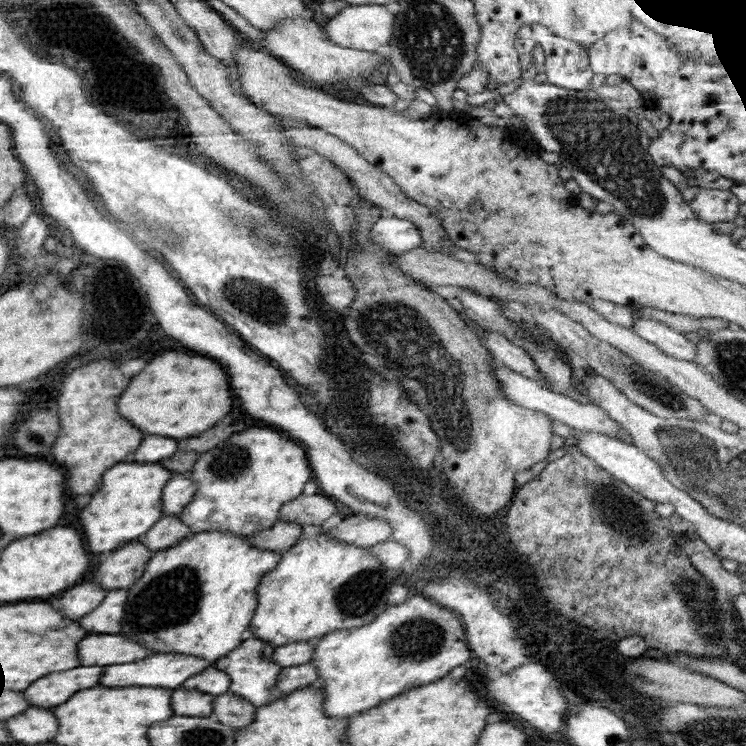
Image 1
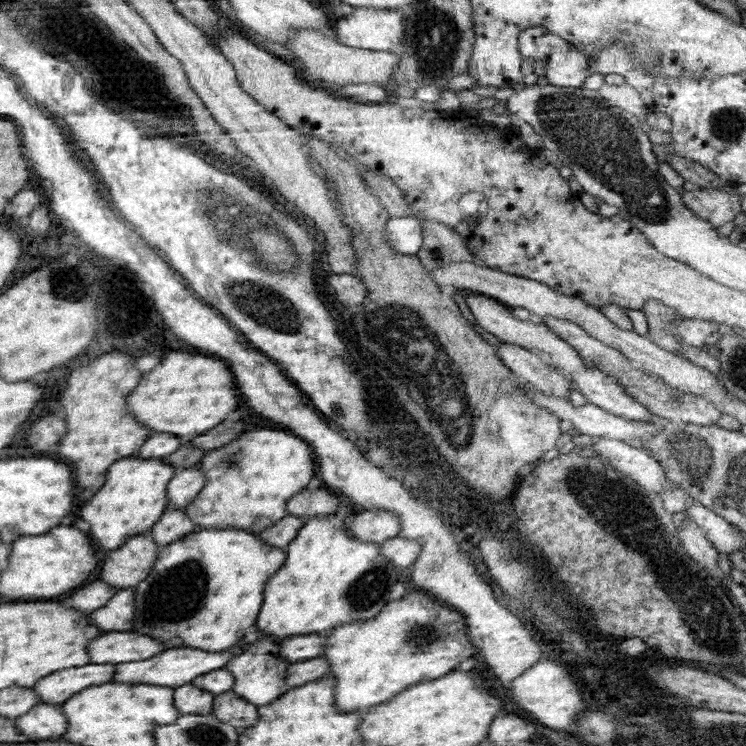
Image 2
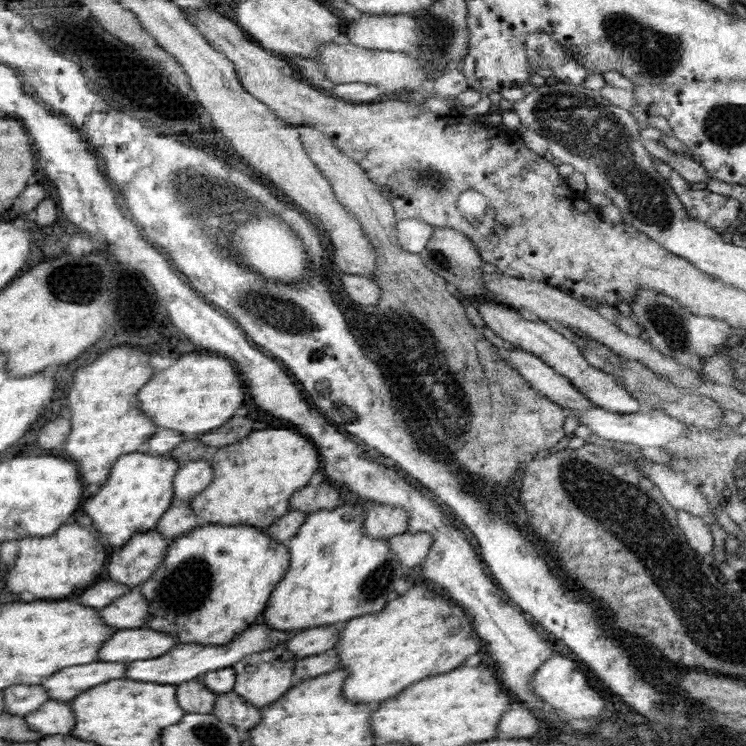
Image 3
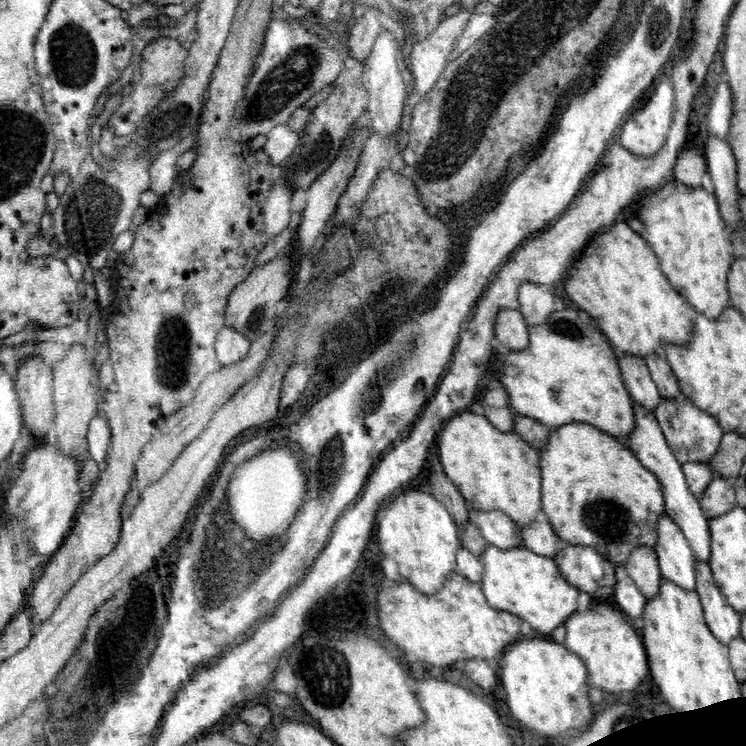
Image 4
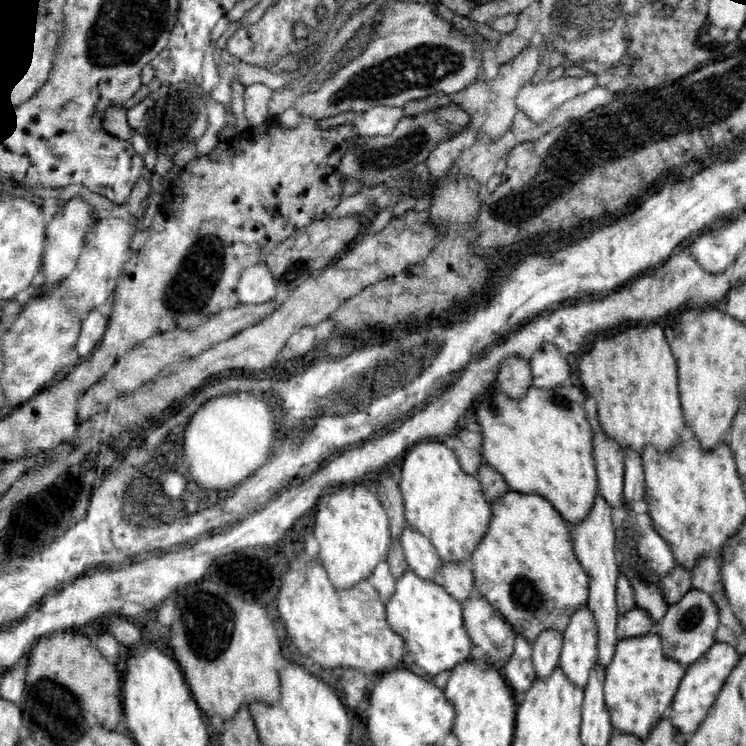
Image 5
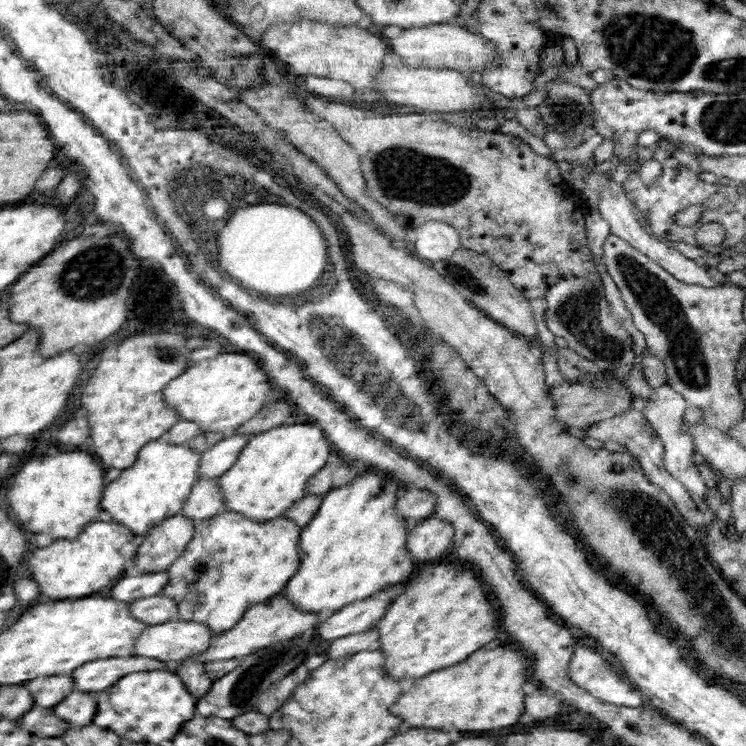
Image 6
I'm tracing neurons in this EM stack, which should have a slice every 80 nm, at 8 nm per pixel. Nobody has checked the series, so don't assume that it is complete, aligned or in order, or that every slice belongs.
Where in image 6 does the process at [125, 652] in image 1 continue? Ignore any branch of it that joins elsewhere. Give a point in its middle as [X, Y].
[174, 640]

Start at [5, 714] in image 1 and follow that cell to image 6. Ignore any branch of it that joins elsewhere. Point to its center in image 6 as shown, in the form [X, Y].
[48, 692]

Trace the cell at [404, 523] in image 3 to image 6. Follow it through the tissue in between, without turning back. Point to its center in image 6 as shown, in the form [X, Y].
[416, 505]

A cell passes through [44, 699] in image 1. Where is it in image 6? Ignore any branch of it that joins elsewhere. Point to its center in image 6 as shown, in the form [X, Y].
[100, 676]

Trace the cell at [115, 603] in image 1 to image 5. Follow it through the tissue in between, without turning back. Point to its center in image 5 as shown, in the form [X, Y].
[546, 649]

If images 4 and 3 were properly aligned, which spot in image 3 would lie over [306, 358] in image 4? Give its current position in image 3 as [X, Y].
[398, 309]

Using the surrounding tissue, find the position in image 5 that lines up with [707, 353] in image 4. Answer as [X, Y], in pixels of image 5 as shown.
[687, 487]

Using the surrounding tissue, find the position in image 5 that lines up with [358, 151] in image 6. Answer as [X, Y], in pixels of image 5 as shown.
[154, 332]

